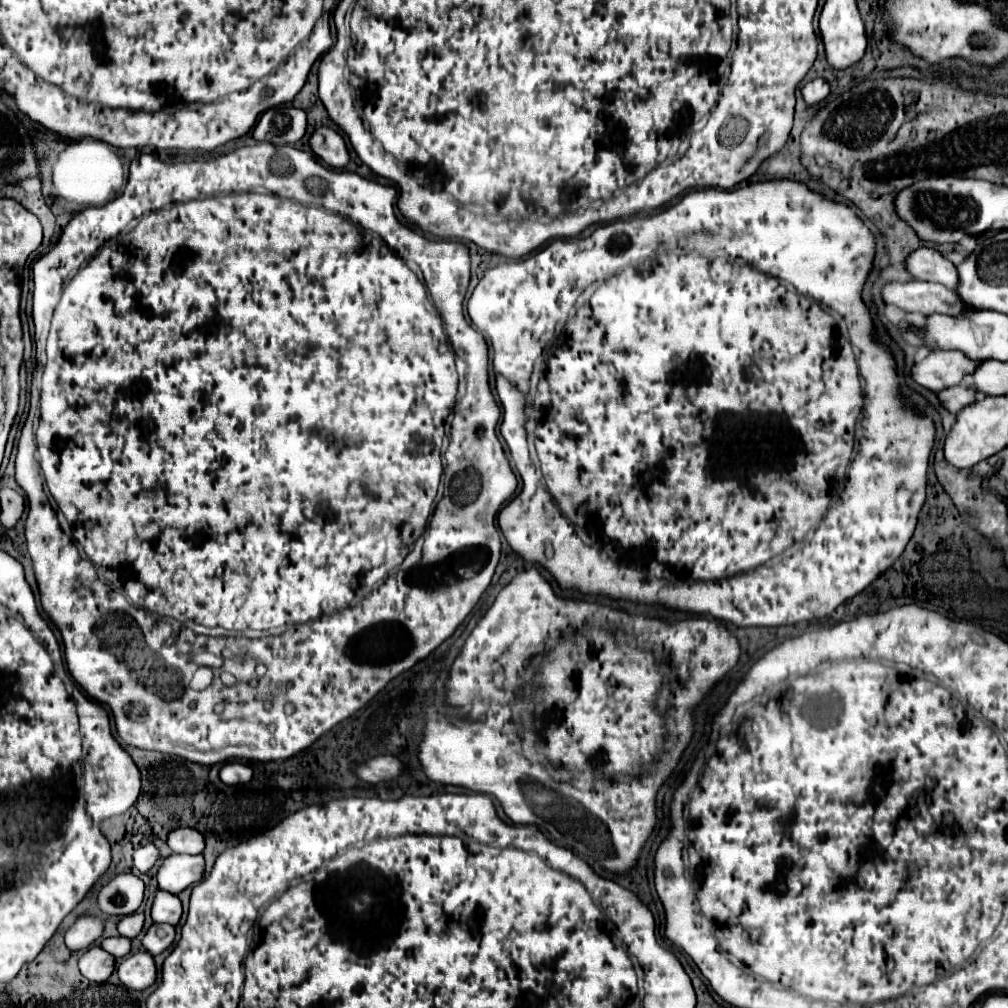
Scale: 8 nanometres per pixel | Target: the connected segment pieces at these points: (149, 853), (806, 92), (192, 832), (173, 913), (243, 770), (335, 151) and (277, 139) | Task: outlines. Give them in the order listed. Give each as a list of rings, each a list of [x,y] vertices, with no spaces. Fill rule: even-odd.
[[[147,844],[133,854],[133,864],[139,872],[147,872],[157,862],[157,858],[159,858],[159,850],[153,844]]]
[[[813,78],[813,80],[809,80],[809,82],[801,88],[801,94],[803,94],[803,98],[805,98],[807,104],[817,104],[817,102],[821,102],[823,98],[827,98],[827,94],[829,94],[829,84],[827,84],[825,78]]]
[[[175,828],[167,836],[167,844],[175,854],[201,854],[205,848],[203,834],[195,828]]]
[[[159,890],[153,900],[151,918],[153,922],[167,922],[171,926],[177,926],[177,922],[181,920],[181,900],[171,892]]]
[[[229,762],[219,772],[223,784],[245,784],[251,780],[251,768],[241,762]]]
[[[319,126],[311,138],[309,138],[311,150],[329,166],[333,168],[343,168],[349,162],[349,152],[345,146],[343,136],[329,128],[329,126]]]
[[[277,106],[267,110],[255,130],[253,138],[259,142],[271,142],[275,146],[281,144],[293,144],[299,138],[303,138],[307,130],[307,116],[303,110],[293,108],[293,106]]]

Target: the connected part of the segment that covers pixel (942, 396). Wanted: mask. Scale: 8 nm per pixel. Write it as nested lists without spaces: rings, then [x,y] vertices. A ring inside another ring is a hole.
[[[963,384],[959,386],[951,386],[951,388],[945,388],[937,394],[937,398],[941,400],[941,404],[951,412],[951,414],[957,414],[965,404],[971,404],[975,400],[975,392]]]

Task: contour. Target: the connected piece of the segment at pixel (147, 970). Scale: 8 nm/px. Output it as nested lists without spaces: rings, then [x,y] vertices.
[[[135,952],[121,960],[117,968],[117,976],[123,986],[129,990],[145,990],[157,978],[157,968],[153,956],[149,952]]]

